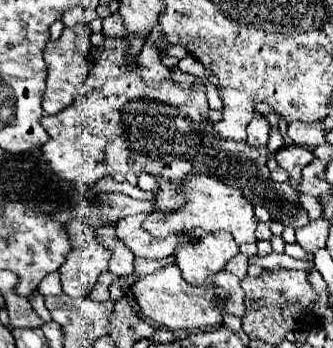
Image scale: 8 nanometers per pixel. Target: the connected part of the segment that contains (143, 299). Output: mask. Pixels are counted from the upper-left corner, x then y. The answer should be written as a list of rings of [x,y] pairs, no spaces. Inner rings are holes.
[[[175,264],[165,266],[149,276],[139,278],[131,290],[135,294],[135,300],[141,308],[141,314],[153,322],[157,322],[163,328],[169,330],[199,330],[199,328],[213,328],[213,326],[221,326],[223,324],[223,316],[225,314],[235,314],[242,318],[245,313],[244,291],[239,286],[239,278],[233,276],[231,272],[223,270],[219,272],[213,280],[213,284],[203,286],[203,288],[195,288],[191,284],[187,284],[179,272],[179,268]],[[213,286],[221,286],[227,296],[217,296],[213,292]]]

